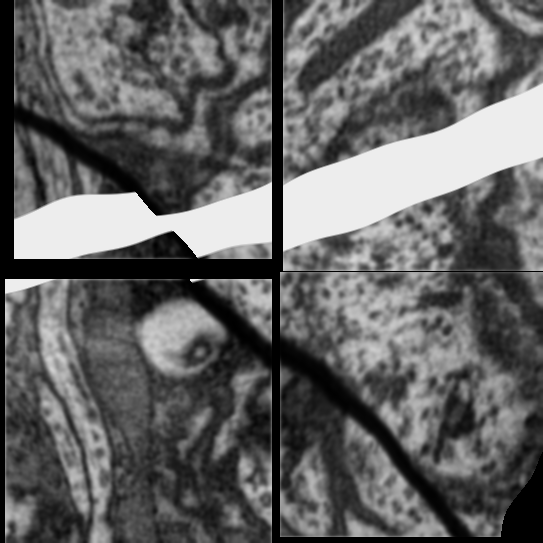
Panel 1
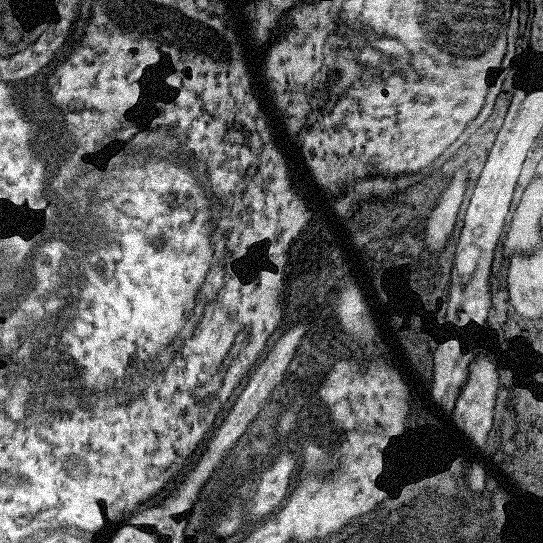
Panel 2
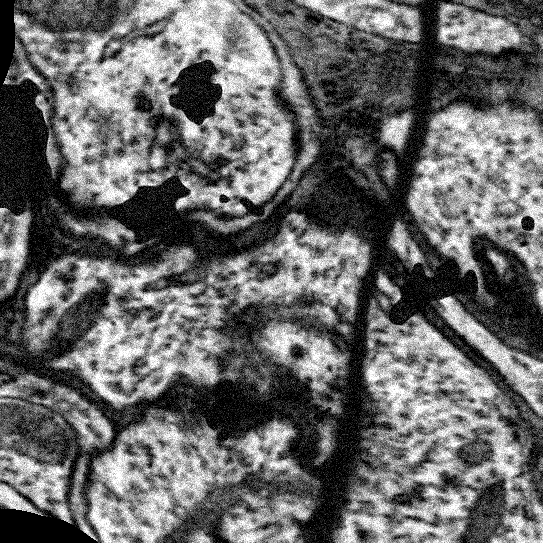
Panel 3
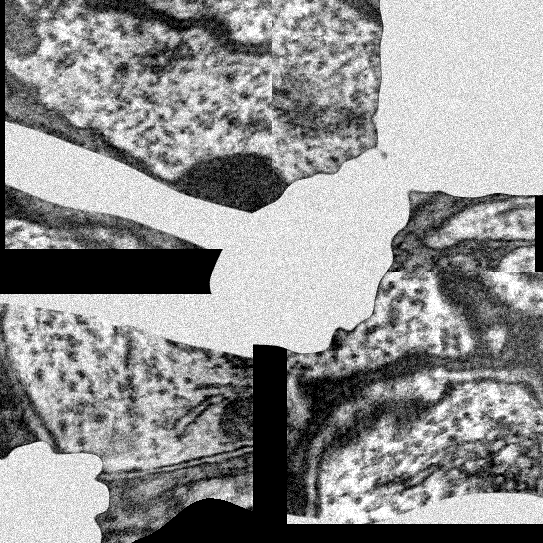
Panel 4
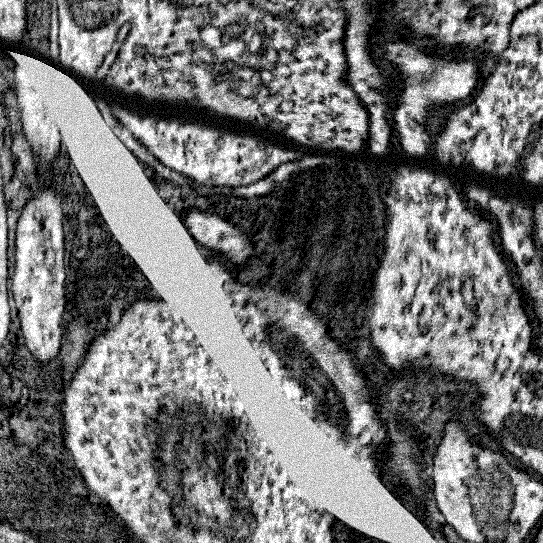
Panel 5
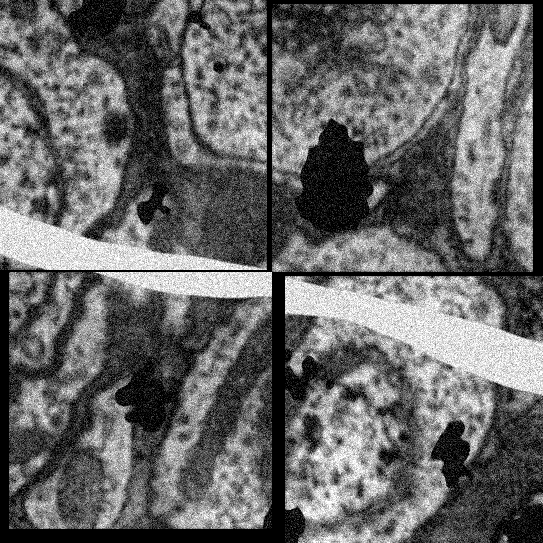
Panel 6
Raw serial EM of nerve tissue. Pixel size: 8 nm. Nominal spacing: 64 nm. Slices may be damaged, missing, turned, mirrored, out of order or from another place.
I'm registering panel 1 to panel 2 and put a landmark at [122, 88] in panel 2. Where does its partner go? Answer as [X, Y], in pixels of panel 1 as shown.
[415, 61]

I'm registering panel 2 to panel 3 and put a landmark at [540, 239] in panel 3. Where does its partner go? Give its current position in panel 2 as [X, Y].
[303, 516]

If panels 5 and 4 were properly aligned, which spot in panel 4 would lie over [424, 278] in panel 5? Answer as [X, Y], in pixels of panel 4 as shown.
[175, 109]

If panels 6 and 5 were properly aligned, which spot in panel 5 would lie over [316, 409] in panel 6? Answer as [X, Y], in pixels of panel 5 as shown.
[225, 432]

